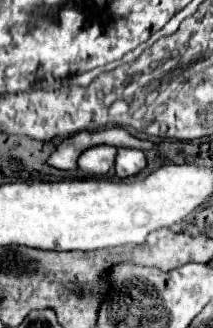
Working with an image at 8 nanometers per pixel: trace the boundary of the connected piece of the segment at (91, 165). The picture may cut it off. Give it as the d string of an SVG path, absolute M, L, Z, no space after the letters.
M113 145L91 147L79 157L79 169L91 175L105 175L115 165L115 155L117 155L117 147Z

